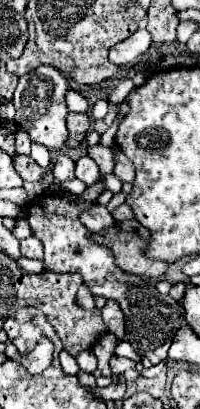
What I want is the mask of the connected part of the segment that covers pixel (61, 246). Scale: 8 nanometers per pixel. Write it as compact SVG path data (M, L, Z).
M42 195L26 205L28 223L44 245L44 265L50 271L72 273L78 271L84 279L84 285L92 295L102 295L120 303L126 317L126 341L134 347L136 353L146 357L152 365L158 365L168 359L168 349L176 331L184 325L184 309L170 295L160 295L158 289L136 275L124 275L116 265L112 265L112 255L106 247L96 245L90 239L90 231L80 223L80 211L88 209L92 203L82 201L74 203L62 195Z

